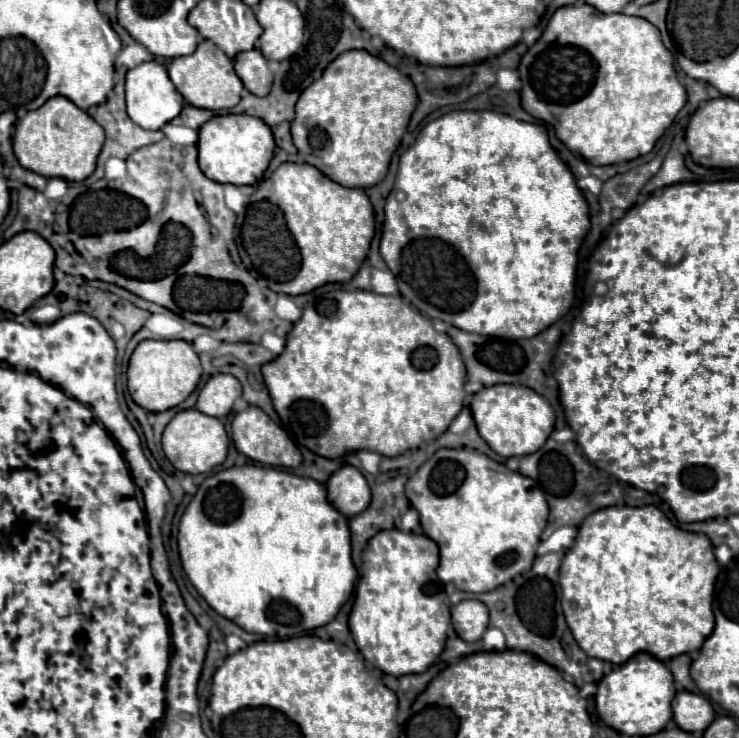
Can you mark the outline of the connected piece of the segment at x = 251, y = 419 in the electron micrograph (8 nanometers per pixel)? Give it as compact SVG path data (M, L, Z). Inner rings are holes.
M250 405L248 409L236 413L236 417L232 421L232 439L234 439L236 449L242 455L246 455L252 461L256 461L256 463L274 465L274 467L290 467L290 469L294 469L294 467L298 467L302 463L302 453L298 451L298 447L294 445L294 441L260 407Z

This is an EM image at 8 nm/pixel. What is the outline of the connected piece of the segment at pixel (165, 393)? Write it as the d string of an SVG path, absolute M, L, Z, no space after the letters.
M142 341L128 365L128 391L146 411L166 411L180 405L196 387L202 375L200 359L188 341Z

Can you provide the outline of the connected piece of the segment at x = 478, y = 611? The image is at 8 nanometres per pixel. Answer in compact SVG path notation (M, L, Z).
M466 599L452 607L451 620L464 641L478 641L488 627L488 609L476 599Z

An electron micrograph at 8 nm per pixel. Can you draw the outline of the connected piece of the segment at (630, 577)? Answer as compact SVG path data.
M614 505L586 517L578 529L576 543L561 563L562 610L574 639L590 657L622 665L636 653L648 653L666 661L682 653L698 651L706 633L714 627L712 595L716 575L718 561L704 533L678 529L654 505Z

